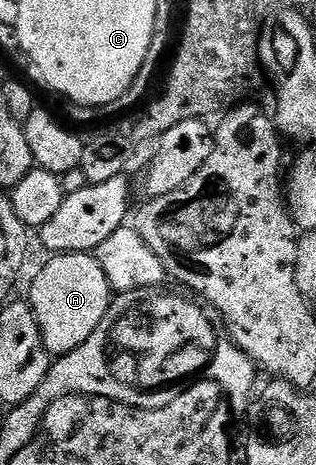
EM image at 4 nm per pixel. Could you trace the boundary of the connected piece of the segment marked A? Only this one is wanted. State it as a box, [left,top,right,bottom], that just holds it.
[27,253,111,355]

